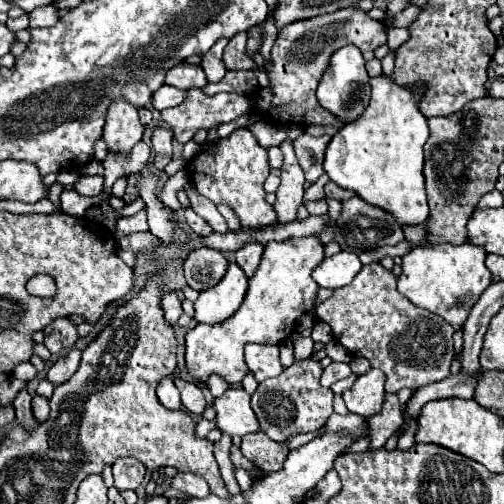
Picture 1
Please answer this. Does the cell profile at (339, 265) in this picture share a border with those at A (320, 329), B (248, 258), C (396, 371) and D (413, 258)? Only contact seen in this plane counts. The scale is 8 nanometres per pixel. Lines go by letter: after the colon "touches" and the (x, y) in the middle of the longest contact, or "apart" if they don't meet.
A: apart
B: apart
C: touches (351, 280)
D: apart

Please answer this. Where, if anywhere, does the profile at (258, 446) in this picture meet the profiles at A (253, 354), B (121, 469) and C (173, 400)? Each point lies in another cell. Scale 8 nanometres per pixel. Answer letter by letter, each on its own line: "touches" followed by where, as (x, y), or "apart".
A: apart
B: apart
C: apart

